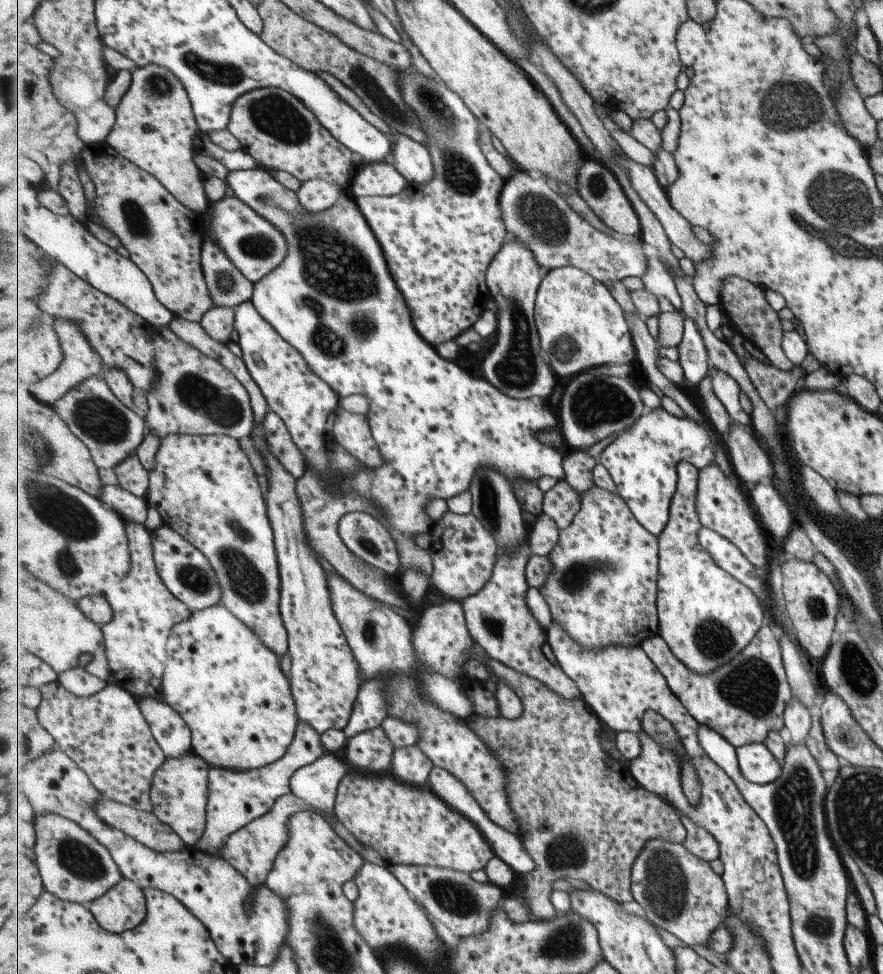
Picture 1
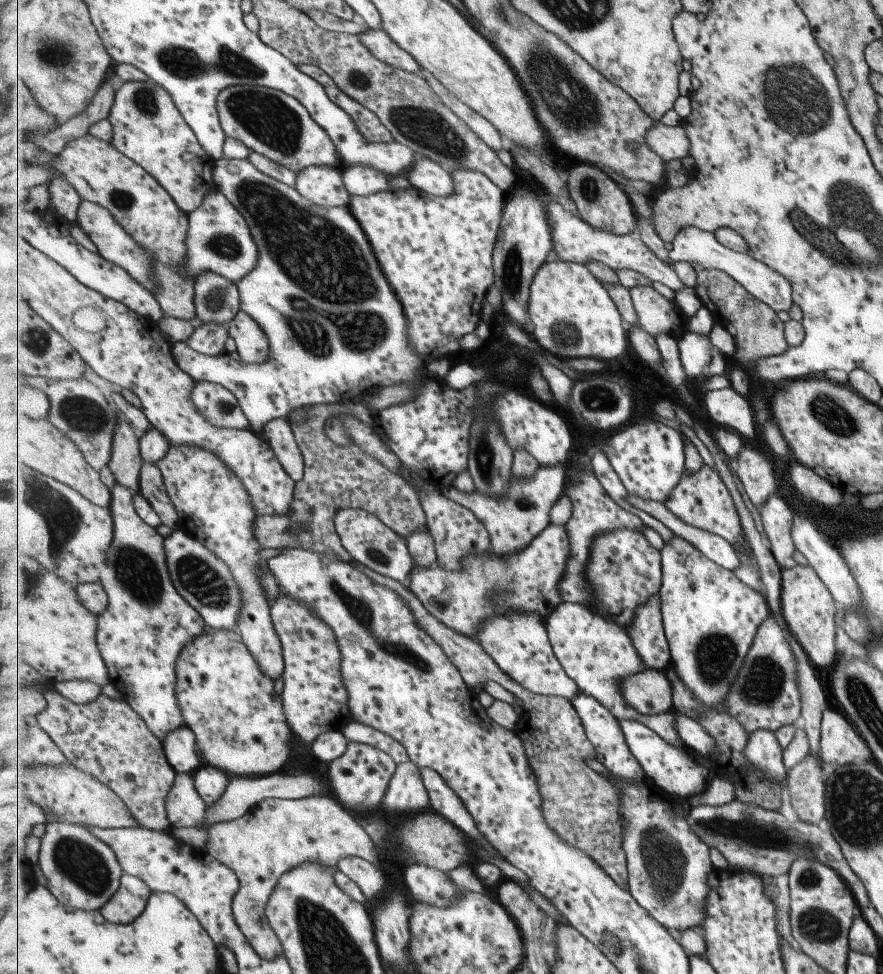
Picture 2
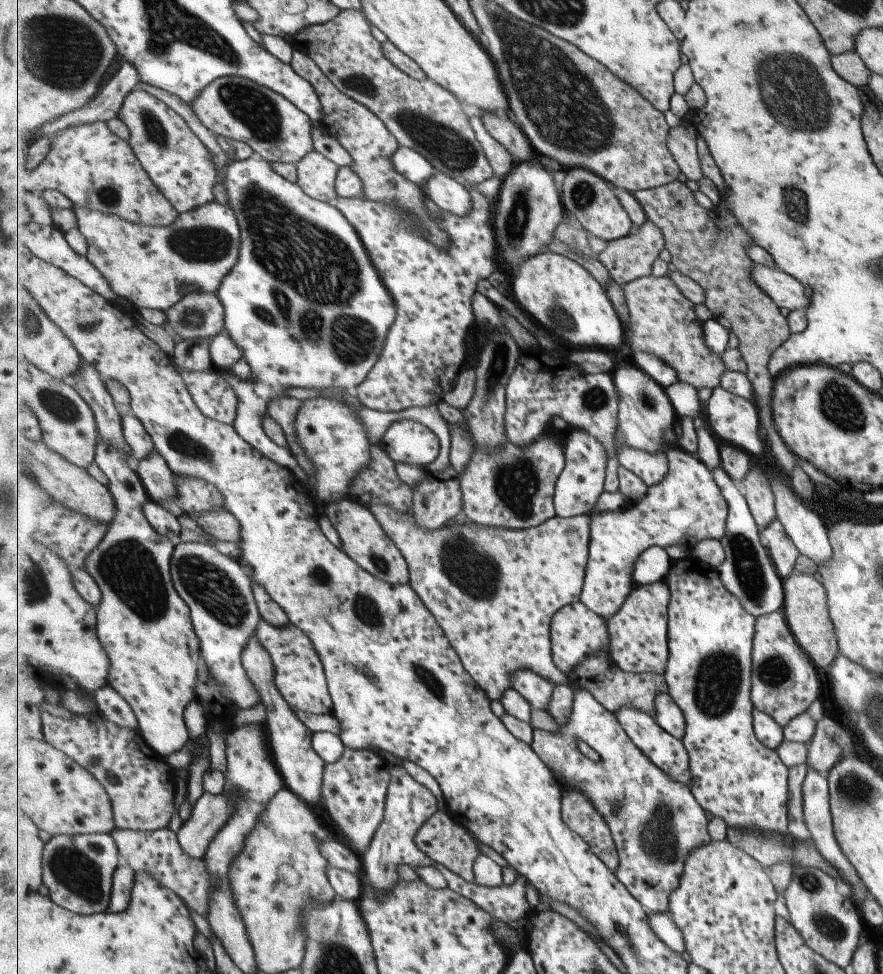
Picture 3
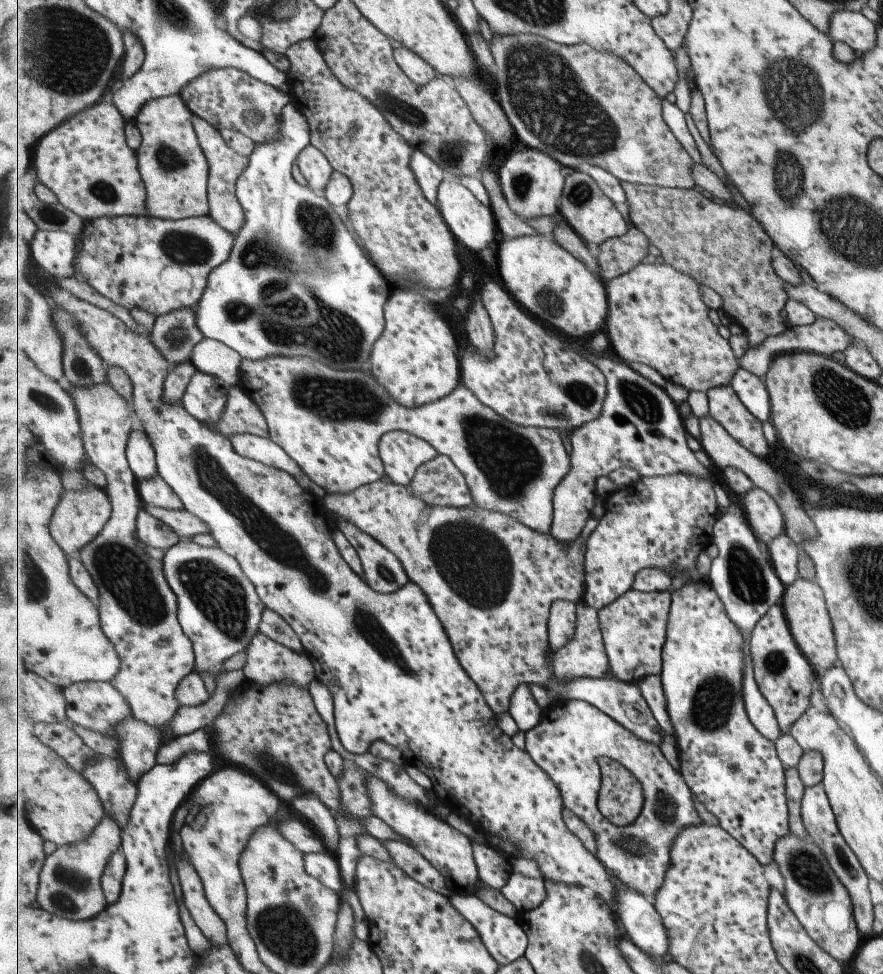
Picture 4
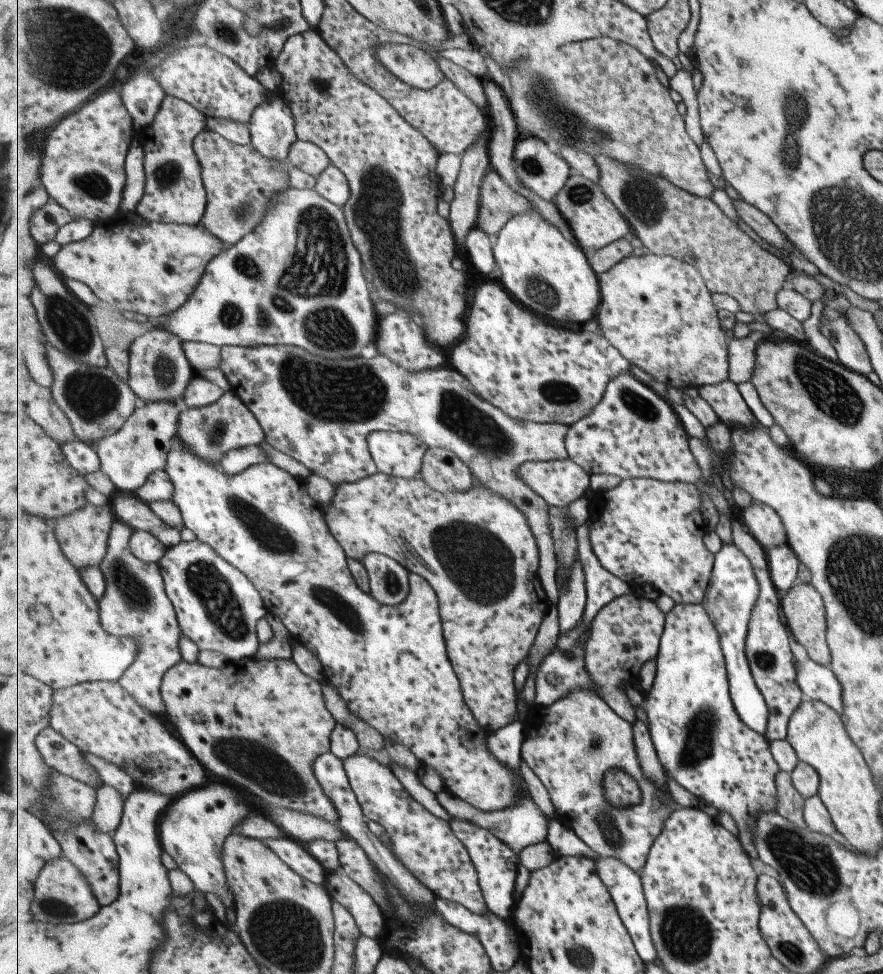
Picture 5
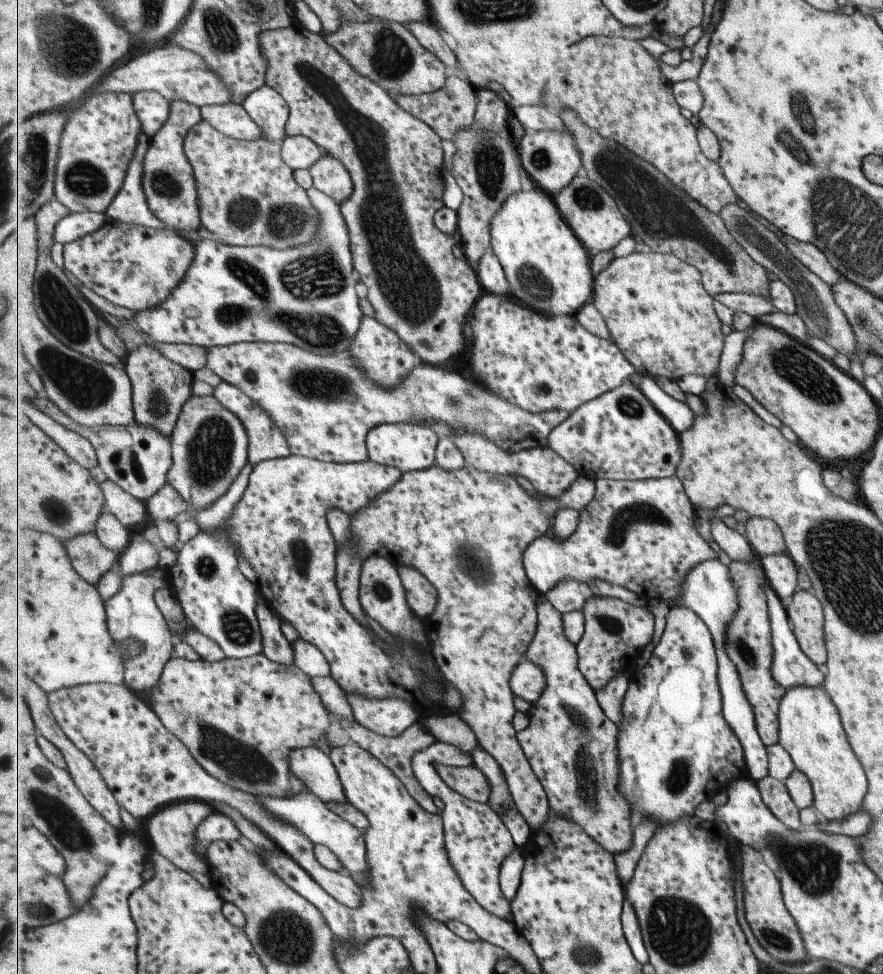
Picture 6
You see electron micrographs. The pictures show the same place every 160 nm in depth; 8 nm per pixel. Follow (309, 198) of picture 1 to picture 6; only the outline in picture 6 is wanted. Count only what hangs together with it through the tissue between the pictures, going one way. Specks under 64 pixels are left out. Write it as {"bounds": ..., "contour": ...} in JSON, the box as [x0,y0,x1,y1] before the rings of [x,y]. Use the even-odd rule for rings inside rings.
{"bounds":[282,137,323,171],"contour":[[[288,137],[282,142],[282,156],[294,171],[309,170],[322,160],[323,150],[311,138]]]}

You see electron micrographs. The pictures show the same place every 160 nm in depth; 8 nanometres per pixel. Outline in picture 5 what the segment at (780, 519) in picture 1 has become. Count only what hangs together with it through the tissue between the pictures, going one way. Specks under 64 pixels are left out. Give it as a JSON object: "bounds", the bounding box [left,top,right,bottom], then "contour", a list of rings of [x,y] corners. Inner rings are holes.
{"bounds":[767,542,799,592],"contour":[[[785,542],[767,552],[770,560],[770,573],[779,592],[788,591],[797,579],[799,562],[791,547]]]}

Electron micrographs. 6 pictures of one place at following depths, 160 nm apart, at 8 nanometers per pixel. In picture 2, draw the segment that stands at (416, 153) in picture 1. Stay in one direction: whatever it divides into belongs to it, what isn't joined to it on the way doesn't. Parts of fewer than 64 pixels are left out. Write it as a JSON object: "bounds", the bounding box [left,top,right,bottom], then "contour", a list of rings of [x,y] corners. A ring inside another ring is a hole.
{"bounds":[406,154,454,197],"contour":[[[417,154],[417,160],[406,178],[410,186],[433,196],[446,197],[454,191],[452,174],[432,158],[421,154]]]}

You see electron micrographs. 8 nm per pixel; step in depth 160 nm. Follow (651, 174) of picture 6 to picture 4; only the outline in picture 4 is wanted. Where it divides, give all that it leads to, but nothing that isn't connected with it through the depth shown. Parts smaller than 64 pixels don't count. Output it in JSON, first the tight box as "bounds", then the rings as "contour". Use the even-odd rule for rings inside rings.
{"bounds":[621,182,787,348],"contour":[[[633,182],[621,184],[627,196],[625,213],[629,214],[633,225],[657,247],[665,263],[673,268],[679,268],[681,272],[691,274],[699,284],[709,286],[723,296],[725,304],[722,310],[733,318],[737,330],[745,332],[749,338],[750,348],[761,346],[769,336],[783,333],[785,326],[779,312],[787,300],[787,292],[783,281],[775,273],[777,249],[774,241],[766,234],[766,230],[747,210],[743,210],[741,206],[732,206],[731,203],[723,204],[709,200],[697,190],[648,186]]]}

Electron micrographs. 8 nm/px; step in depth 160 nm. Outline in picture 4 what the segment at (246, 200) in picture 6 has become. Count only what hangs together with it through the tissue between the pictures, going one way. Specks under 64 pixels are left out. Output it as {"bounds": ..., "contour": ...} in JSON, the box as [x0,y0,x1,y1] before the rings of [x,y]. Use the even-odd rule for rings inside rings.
{"bounds":[194,115,251,237],"contour":[[[195,115],[194,124],[199,143],[206,153],[207,160],[210,162],[210,177],[208,180],[210,216],[217,224],[222,225],[227,232],[231,232],[233,236],[237,237],[247,224],[247,214],[238,196],[239,176],[243,176],[243,172],[250,166],[251,160],[249,157],[235,152],[223,139],[222,132],[214,128],[207,120]]]}

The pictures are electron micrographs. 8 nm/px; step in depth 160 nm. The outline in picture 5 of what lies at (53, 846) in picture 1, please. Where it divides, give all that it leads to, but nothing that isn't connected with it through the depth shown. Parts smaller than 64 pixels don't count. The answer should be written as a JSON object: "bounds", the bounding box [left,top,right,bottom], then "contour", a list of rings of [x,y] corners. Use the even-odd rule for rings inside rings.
{"bounds":[29,785,124,924],"contour":[[[103,785],[98,791],[98,797],[91,818],[104,833],[113,836],[122,823],[124,801],[121,792],[113,786]],[[58,856],[41,865],[39,878],[35,881],[35,902],[29,917],[53,924],[78,923],[94,917],[101,907],[87,875],[67,857]]]}

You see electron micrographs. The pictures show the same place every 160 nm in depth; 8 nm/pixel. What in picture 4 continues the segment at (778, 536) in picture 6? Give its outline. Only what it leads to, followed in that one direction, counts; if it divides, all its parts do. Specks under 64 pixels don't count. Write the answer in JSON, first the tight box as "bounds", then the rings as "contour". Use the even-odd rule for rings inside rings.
{"bounds":[742,487,785,540],"contour":[[[755,487],[742,500],[747,520],[758,537],[775,540],[784,532],[785,522],[775,498],[761,488]]]}

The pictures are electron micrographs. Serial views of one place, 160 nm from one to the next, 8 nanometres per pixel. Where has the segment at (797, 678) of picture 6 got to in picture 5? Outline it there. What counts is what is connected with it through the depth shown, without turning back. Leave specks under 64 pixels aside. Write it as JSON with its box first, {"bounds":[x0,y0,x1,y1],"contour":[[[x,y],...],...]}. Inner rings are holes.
{"bounds":[795,652,842,715],"contour":[[[800,652],[800,659],[796,660],[795,668],[798,669],[798,687],[802,689],[803,696],[829,705],[840,715],[842,688],[829,666],[815,664]]]}

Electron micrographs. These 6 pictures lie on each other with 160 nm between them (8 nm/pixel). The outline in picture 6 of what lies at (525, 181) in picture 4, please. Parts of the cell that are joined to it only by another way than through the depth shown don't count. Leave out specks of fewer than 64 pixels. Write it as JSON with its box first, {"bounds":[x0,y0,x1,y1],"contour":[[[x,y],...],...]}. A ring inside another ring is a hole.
{"bounds":[518,128,583,195],"contour":[[[565,128],[563,132],[539,130],[535,133],[526,133],[518,146],[522,157],[522,164],[531,183],[559,195],[580,174],[583,165],[582,150],[578,146],[578,137],[575,132]]]}

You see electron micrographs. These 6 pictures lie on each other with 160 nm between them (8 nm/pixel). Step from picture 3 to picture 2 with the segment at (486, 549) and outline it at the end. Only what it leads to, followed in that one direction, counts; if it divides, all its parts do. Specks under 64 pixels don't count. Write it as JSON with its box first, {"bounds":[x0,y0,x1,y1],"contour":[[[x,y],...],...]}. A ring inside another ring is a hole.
{"bounds":[408,523,570,636],"contour":[[[551,523],[533,542],[520,553],[508,557],[499,557],[490,552],[489,555],[472,553],[463,561],[464,570],[458,573],[447,571],[437,562],[430,569],[415,567],[408,582],[410,589],[419,597],[424,607],[434,614],[442,623],[465,636],[478,636],[478,626],[499,613],[531,613],[541,615],[545,621],[559,606],[562,600],[562,578],[566,575],[566,564],[570,560],[570,534],[566,525]]]}

